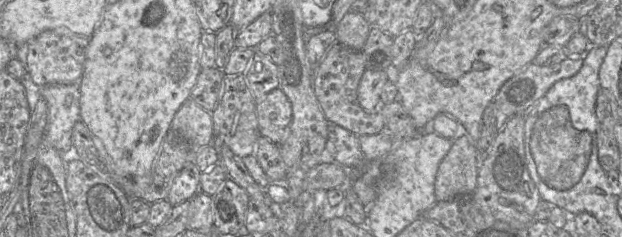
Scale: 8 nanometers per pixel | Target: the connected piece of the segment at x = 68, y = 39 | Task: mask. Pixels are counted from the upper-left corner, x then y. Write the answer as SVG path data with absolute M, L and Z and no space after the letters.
M65 27L47 29L27 43L25 69L28 78L38 87L79 83L83 73L89 39Z

